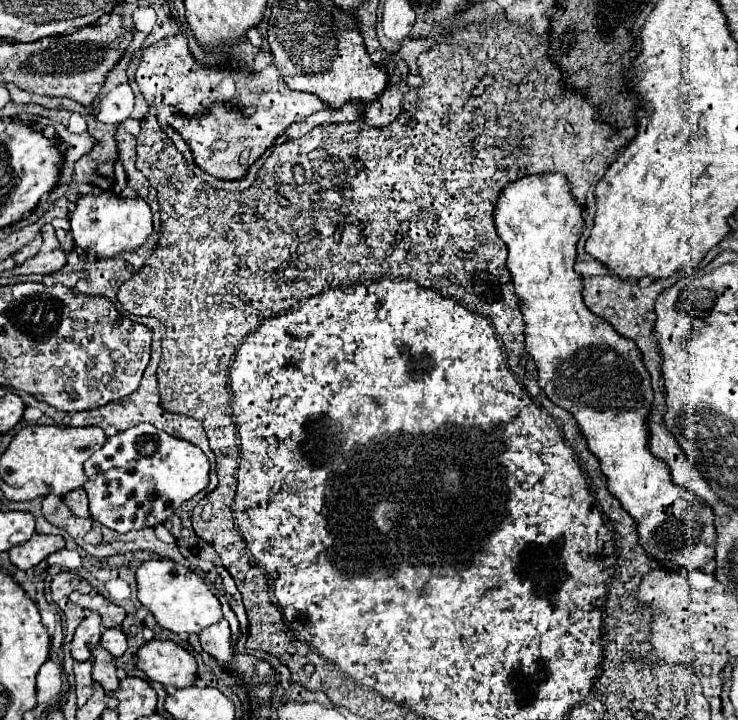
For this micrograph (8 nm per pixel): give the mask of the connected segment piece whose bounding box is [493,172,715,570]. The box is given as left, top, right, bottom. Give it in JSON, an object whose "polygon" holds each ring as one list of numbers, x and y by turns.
{"polygon":[[551,172,551,174,535,174,535,176,523,176,515,182,509,182,505,186,505,190,501,190,499,194,499,200,497,200,497,206,495,206,495,212,493,212,493,218,495,218,495,228,497,228,497,234,499,238,505,242,507,250,509,250,509,258,507,258,507,270,511,274,511,280,513,280,513,286,515,286,515,294,519,298,519,304,525,306,525,312,527,316,523,316,523,322,525,322,525,350,527,354,533,358,535,366,537,366,537,374,539,374,539,386,541,390,547,394,547,398,565,408,569,414,575,416,575,420,579,422,579,428,583,432,583,436,587,438,589,442,589,450,603,462,601,468,607,476,607,488,609,492,621,502,621,506,635,518,637,526,639,526,639,542,643,548,647,548,647,554,651,554,655,560,667,560,675,566,683,566,683,568,691,568,691,570,697,570,701,566,705,566,713,556,715,556,715,526,713,526,713,512,709,508,707,502,703,502,697,494,693,494,691,490,687,488,681,488,677,486,673,480,671,480,671,474,669,474,669,466,655,458,651,452,649,452,649,430,647,430,647,414,649,414,649,408,653,402,653,390,651,390,651,376,649,372,645,370,643,366,643,358,641,358,641,350,637,348,637,344,631,340,631,338,623,338,609,322,605,322,603,318,599,318,597,314,593,314,583,298,581,298,581,290,583,290,583,280,581,276,573,270,573,264,575,264,575,244,579,242,581,238,581,232,583,232,583,208,581,204,575,200,575,196,571,194,571,188,569,188,569,182,563,174,559,172]]}

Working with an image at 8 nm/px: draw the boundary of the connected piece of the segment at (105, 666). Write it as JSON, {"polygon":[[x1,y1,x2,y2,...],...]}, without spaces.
{"polygon":[[97,644,95,650,91,652,91,660,95,682,99,682,105,690,117,690,119,678,115,676,115,658,103,646]]}

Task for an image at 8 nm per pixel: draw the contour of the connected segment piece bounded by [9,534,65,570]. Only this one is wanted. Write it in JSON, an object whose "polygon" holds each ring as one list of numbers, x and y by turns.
{"polygon":[[33,534,29,542,15,546,9,550,11,562,19,570,29,570,37,566,41,560,45,560,49,554,65,548,63,536,45,536,45,534]]}

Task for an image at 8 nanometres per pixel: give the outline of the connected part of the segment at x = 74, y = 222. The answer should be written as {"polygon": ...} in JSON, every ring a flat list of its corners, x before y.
{"polygon":[[101,188,79,196,75,210,69,214,69,222,75,244,95,258,109,258,121,252,131,252,139,248,153,232,151,210,143,198,121,198,113,190]]}

